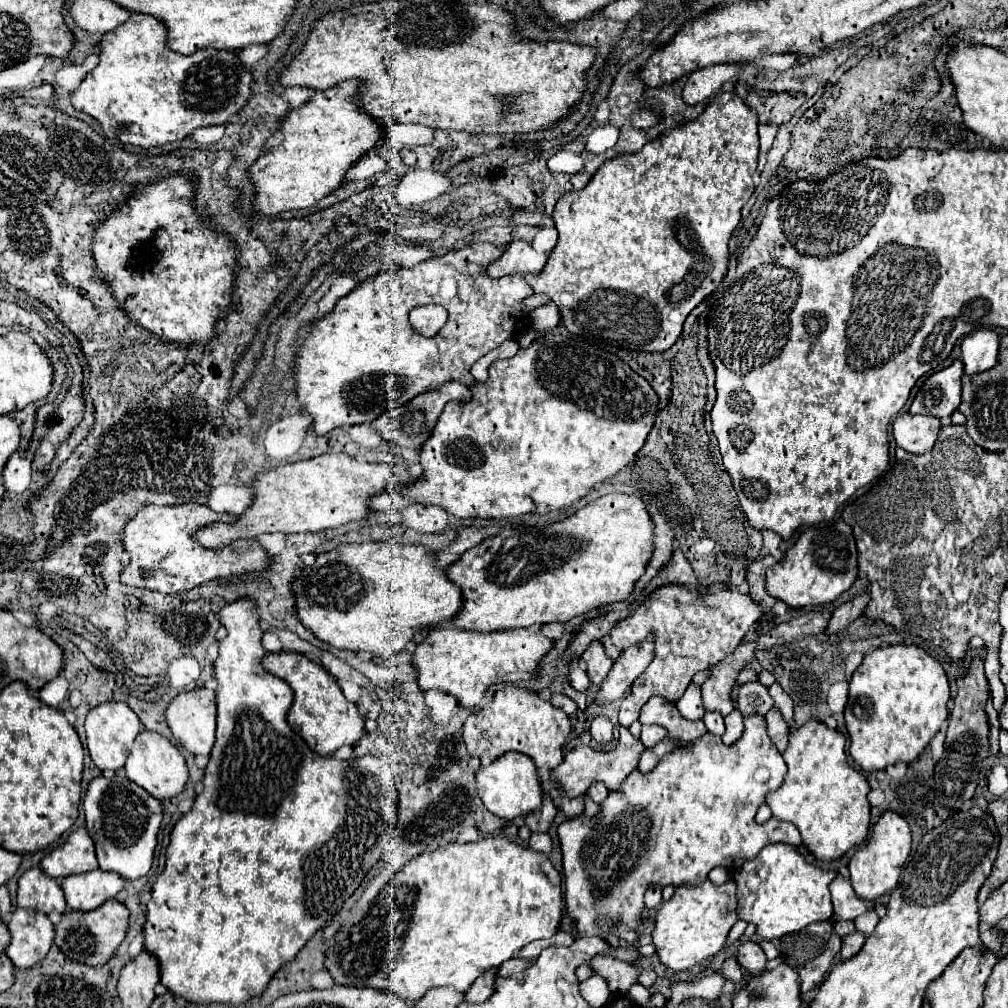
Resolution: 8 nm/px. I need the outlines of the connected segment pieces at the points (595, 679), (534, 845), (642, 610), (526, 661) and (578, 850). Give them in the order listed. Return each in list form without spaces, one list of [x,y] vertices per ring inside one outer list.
[[[594,640],[588,644],[588,648],[582,654],[582,662],[586,664],[586,672],[592,680],[592,684],[600,686],[600,682],[606,678],[606,674],[610,672],[614,660],[606,654],[604,642],[602,640]]]
[[[532,834],[530,840],[528,840],[528,846],[532,850],[540,850],[544,854],[550,854],[550,848],[552,848],[552,842],[550,842],[550,836],[548,834]]]
[[[666,584],[656,588],[628,618],[616,622],[610,630],[610,640],[622,653],[632,644],[642,644],[648,634],[654,636],[654,662],[650,668],[634,680],[630,694],[620,706],[620,724],[630,726],[638,720],[640,708],[652,696],[664,696],[670,702],[678,702],[686,692],[692,676],[698,670],[714,666],[732,654],[742,636],[764,616],[764,606],[758,604],[750,594],[738,590],[706,592],[700,586]]]
[[[450,624],[436,626],[414,650],[414,670],[422,692],[442,690],[452,694],[460,706],[476,708],[492,684],[508,684],[528,680],[538,674],[538,662],[550,650],[552,640],[528,628],[512,628],[502,632],[466,632]]]
[[[754,716],[754,718],[744,718],[744,734],[730,746],[726,746],[722,742],[720,736],[714,736],[710,732],[702,734],[700,738],[696,738],[694,742],[690,742],[688,746],[684,748],[678,748],[678,750],[672,750],[670,754],[666,754],[666,758],[662,758],[662,762],[648,774],[642,774],[640,770],[634,770],[634,774],[630,774],[624,784],[616,790],[616,792],[610,792],[608,798],[600,804],[600,812],[592,818],[588,818],[586,814],[580,814],[572,820],[566,820],[558,826],[558,840],[560,840],[560,848],[564,852],[562,856],[562,862],[564,862],[564,880],[566,880],[566,912],[568,916],[572,918],[572,924],[576,928],[576,932],[580,934],[580,938],[584,936],[602,936],[602,930],[598,926],[598,920],[600,918],[608,918],[612,922],[612,928],[610,928],[610,934],[614,934],[616,926],[618,924],[624,924],[628,926],[630,930],[638,932],[640,926],[642,926],[642,912],[644,912],[644,892],[652,886],[652,884],[658,884],[658,886],[680,886],[680,884],[702,884],[708,876],[708,872],[716,866],[722,866],[722,868],[728,868],[732,870],[732,874],[736,870],[742,868],[744,862],[756,858],[760,854],[760,850],[768,844],[776,844],[776,842],[784,842],[784,844],[792,844],[792,846],[798,846],[800,844],[800,834],[798,830],[792,826],[792,824],[786,824],[786,822],[780,822],[780,820],[774,820],[770,818],[766,824],[758,824],[754,820],[758,808],[764,804],[764,798],[770,790],[778,790],[784,782],[784,776],[786,776],[786,764],[784,764],[784,758],[782,754],[778,752],[778,748],[770,742],[770,736],[766,734],[766,722],[762,716]]]

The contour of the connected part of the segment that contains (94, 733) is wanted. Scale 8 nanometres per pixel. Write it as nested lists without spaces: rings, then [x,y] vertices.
[[[106,702],[96,706],[86,716],[86,744],[92,762],[100,770],[122,768],[138,732],[140,732],[140,720],[126,702]]]

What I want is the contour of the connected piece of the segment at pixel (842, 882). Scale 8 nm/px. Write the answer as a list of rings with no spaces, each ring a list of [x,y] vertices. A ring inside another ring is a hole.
[[[838,876],[830,884],[830,892],[832,892],[832,906],[836,920],[856,920],[866,912],[874,912],[874,906],[862,898],[858,900],[850,882],[842,876]]]

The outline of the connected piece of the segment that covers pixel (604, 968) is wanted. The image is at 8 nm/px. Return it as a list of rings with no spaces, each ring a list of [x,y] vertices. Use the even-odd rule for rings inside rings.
[[[612,954],[594,958],[594,962],[590,962],[590,966],[594,968],[596,974],[600,974],[608,982],[608,988],[614,994],[626,994],[638,976],[638,970],[634,968],[634,964],[622,962],[618,958],[614,958]]]

